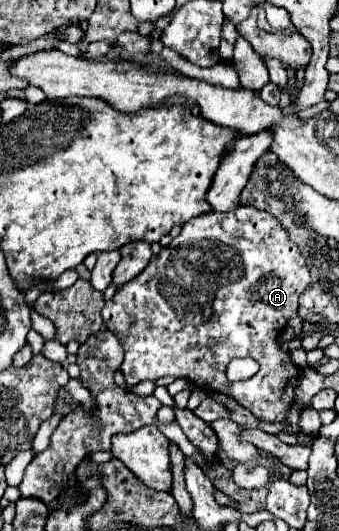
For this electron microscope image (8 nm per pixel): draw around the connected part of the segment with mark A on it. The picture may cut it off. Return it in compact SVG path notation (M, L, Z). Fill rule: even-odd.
M241 204L231 212L209 212L189 220L189 224L181 228L181 234L153 256L139 276L121 286L115 296L105 302L101 316L125 348L121 370L129 386L163 376L181 376L203 390L229 392L241 406L249 408L259 422L283 422L295 400L301 368L291 360L291 350L279 342L279 334L289 318L297 316L299 296L309 284L307 260L281 224L269 212ZM239 356L251 356L261 368L245 382L229 382L225 368Z

